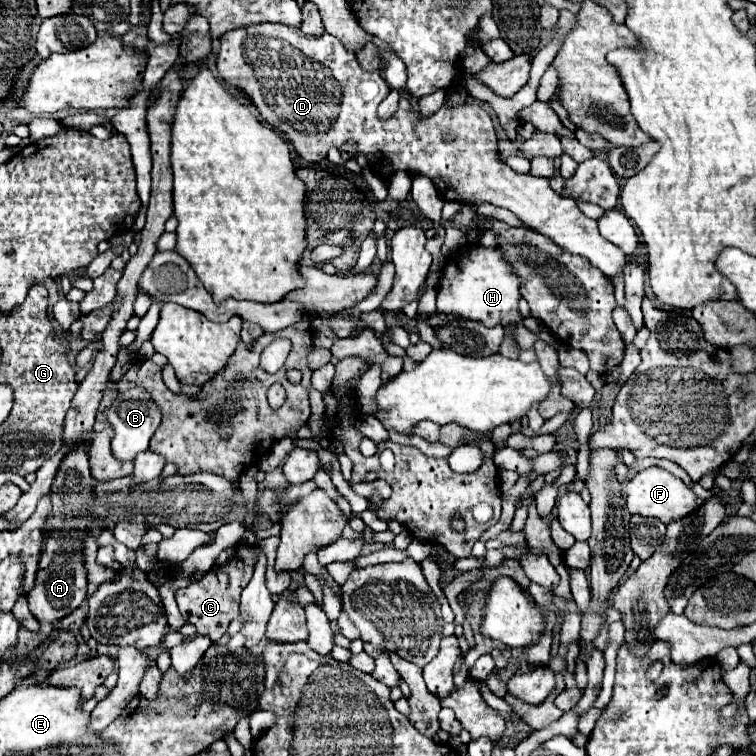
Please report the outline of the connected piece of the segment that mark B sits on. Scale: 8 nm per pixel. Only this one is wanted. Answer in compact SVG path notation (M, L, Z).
M133 388L125 394L119 394L119 398L105 410L105 416L115 430L115 438L111 442L111 448L119 460L133 460L139 452L147 450L149 440L161 422L159 406L153 404L151 394L147 394L147 390L143 390L143 388Z

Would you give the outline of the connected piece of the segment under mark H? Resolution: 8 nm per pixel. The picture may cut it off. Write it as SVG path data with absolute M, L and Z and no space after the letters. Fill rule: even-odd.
M465 244L449 254L445 262L437 292L437 312L461 314L469 320L481 320L485 326L499 324L503 326L505 334L511 334L511 338L515 340L515 330L523 322L523 316L519 312L519 288L521 280L517 280L517 274L513 274L513 268L509 268L505 254L499 248Z

